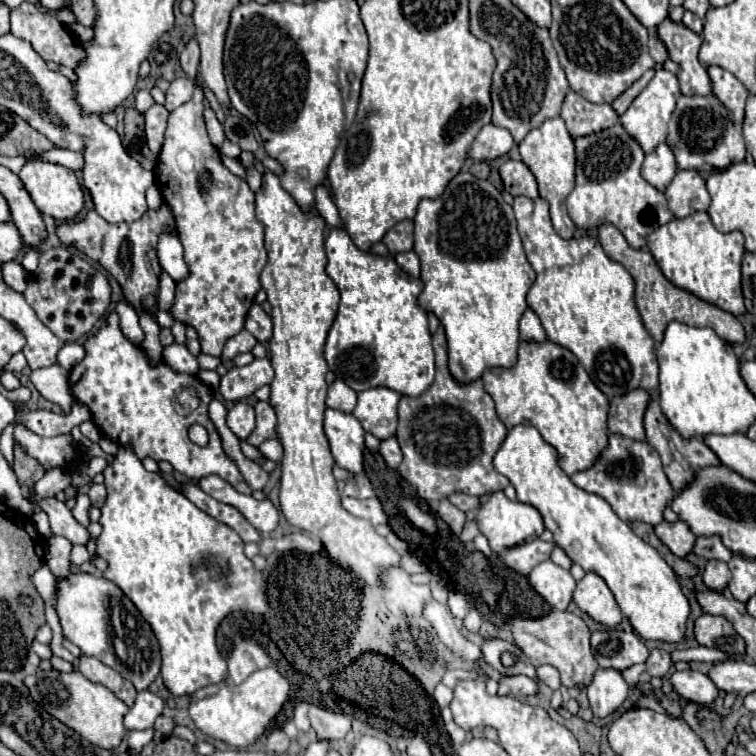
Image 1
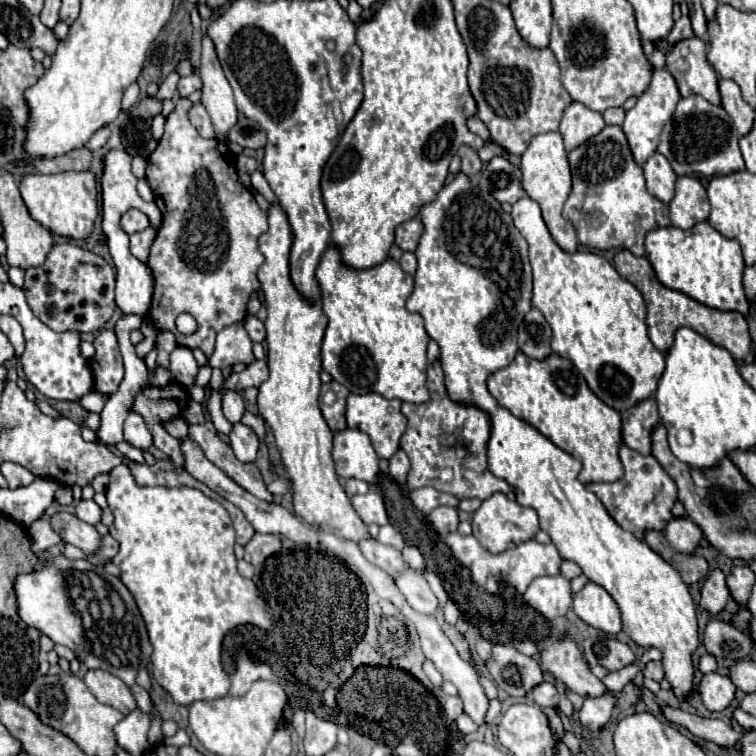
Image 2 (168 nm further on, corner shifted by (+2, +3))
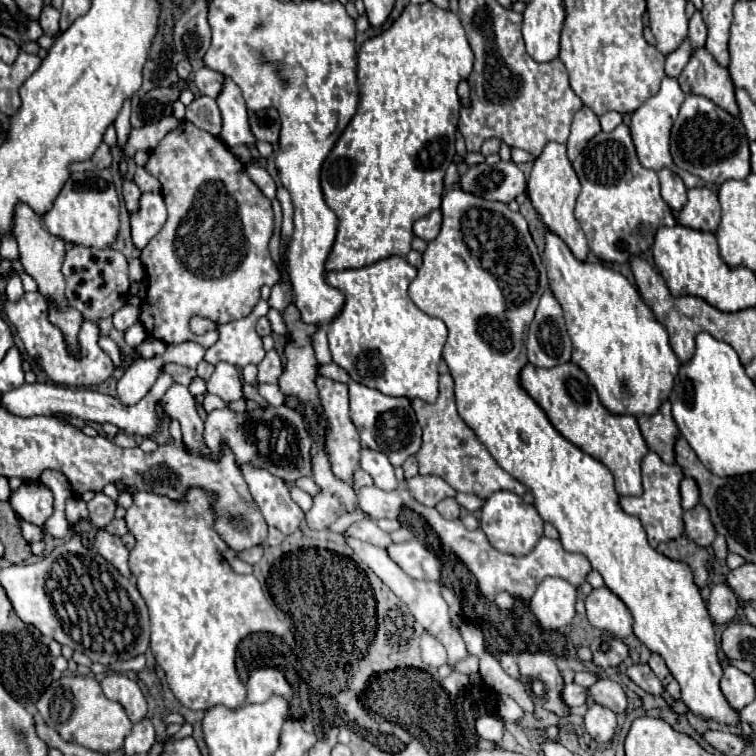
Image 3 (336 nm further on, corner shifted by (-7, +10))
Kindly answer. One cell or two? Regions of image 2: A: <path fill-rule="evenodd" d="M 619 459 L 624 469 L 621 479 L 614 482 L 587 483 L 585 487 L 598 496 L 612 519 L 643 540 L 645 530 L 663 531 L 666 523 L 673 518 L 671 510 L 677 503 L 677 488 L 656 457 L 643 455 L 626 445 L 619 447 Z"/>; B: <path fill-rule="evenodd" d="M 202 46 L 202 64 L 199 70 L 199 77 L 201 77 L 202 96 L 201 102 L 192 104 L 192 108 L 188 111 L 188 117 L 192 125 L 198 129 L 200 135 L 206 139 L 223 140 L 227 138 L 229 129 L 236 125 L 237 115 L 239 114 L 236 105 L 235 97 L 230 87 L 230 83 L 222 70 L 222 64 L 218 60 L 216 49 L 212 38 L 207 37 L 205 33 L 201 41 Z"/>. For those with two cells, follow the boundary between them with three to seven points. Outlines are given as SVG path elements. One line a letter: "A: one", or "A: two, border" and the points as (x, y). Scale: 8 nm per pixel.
A: one
B: two, border (201, 101), (210, 118), (217, 139)

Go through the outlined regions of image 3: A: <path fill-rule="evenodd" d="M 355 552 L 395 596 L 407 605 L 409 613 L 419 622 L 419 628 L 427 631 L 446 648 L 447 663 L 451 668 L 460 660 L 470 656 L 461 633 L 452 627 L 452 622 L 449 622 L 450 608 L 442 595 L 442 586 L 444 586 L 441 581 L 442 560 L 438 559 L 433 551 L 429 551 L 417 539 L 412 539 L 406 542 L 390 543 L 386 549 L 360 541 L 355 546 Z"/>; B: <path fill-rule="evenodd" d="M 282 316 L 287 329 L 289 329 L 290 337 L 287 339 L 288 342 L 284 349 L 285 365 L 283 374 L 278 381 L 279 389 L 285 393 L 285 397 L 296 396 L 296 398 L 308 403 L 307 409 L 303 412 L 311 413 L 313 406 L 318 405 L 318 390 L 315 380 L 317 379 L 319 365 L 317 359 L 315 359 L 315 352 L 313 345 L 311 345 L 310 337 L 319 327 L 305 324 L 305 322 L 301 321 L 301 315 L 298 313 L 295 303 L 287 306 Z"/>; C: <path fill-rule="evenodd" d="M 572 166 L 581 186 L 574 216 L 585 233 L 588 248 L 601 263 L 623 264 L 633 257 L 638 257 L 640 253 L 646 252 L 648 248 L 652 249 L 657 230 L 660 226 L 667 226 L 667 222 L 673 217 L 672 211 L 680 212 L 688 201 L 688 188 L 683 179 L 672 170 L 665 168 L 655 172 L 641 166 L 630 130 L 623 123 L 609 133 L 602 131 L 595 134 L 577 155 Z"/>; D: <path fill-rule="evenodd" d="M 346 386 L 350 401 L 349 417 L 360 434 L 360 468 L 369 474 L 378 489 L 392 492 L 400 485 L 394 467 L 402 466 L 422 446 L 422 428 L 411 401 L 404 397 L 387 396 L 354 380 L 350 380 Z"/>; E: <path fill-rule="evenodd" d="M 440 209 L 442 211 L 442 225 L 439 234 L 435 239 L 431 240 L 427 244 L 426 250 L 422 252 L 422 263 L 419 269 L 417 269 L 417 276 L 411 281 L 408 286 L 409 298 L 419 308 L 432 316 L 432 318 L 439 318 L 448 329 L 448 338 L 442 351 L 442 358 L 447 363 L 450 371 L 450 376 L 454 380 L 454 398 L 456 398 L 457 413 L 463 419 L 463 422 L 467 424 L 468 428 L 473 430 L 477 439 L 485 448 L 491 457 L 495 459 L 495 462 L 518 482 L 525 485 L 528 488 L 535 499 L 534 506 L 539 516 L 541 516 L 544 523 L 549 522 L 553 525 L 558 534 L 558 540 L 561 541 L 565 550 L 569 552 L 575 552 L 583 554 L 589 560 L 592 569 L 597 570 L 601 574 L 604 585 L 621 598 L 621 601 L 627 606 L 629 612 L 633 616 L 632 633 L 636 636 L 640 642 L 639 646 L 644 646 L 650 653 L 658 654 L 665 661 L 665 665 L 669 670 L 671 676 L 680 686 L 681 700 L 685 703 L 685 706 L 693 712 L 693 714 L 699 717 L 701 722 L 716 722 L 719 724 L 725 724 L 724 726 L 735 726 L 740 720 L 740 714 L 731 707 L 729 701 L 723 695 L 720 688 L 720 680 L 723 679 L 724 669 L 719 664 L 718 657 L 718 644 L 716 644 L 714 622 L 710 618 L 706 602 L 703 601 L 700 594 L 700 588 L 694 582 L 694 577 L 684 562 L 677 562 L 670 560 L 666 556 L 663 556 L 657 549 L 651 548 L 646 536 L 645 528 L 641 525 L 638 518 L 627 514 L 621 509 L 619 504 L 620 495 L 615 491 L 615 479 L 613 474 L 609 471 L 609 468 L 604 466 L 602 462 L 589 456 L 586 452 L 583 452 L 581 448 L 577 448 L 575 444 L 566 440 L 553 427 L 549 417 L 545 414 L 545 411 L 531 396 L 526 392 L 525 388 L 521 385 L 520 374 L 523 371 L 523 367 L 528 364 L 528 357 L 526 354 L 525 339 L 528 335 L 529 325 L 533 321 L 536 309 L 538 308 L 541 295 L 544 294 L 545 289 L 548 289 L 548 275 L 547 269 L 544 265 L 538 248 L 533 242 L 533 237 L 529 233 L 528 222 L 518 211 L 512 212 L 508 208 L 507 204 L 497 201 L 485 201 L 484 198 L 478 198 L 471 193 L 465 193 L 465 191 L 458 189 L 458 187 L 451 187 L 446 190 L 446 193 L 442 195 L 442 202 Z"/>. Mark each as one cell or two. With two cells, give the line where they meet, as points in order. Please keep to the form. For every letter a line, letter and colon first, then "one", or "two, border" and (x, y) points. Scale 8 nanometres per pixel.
A: two, border (386, 549), (386, 553), (408, 575), (417, 579), (440, 580)
B: one
C: two, border (658, 172), (660, 196), (671, 211)
D: two, border (362, 448), (370, 448), (381, 452), (394, 466)
E: one

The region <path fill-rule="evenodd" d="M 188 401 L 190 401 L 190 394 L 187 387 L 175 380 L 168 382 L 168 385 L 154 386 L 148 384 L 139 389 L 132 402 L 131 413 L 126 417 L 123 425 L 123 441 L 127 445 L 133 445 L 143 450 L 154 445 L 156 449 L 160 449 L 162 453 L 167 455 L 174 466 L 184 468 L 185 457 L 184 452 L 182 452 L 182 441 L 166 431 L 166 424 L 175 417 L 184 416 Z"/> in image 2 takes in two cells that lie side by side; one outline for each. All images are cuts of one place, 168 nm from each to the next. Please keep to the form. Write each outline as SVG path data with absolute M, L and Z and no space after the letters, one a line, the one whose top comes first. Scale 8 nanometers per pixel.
M172 380L168 382L168 385L154 386L148 384L144 388L139 389L131 406L131 412L137 413L144 419L149 432L152 434L154 447L166 454L167 458L177 468L184 468L185 464L182 441L166 431L166 424L170 423L175 417L184 416L184 411L188 407L188 401L190 401L190 394L187 391L187 387L184 387L178 381Z
M131 412L126 417L123 425L123 441L127 445L133 445L143 450L147 450L153 445L152 434L149 432L144 419L137 413Z

